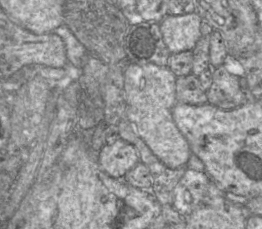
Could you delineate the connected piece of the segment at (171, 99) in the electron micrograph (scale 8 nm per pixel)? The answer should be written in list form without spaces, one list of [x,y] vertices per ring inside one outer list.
[[[132,62],[124,66],[127,117],[151,152],[170,169],[186,168],[192,155],[187,140],[177,128],[172,116],[172,109],[177,103],[176,79],[167,66]]]

